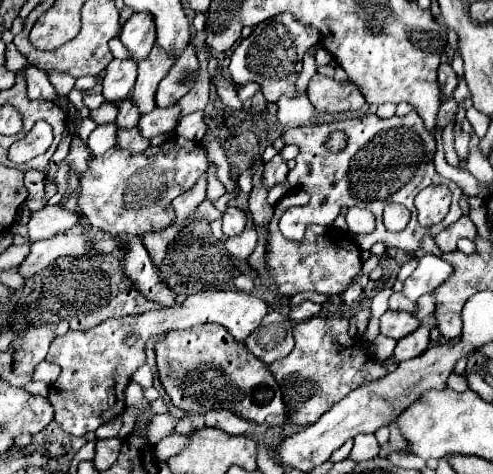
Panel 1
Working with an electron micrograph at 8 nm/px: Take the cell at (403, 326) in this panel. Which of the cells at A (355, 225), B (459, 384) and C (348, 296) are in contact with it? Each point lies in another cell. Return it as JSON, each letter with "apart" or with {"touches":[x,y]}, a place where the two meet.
{"A":"apart","B":"apart","C":"apart"}

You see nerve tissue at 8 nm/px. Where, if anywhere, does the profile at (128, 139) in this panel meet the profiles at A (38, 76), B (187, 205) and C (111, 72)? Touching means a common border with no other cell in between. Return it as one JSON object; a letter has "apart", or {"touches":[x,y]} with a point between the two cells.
{"A":"apart","B":"apart","C":"apart"}

